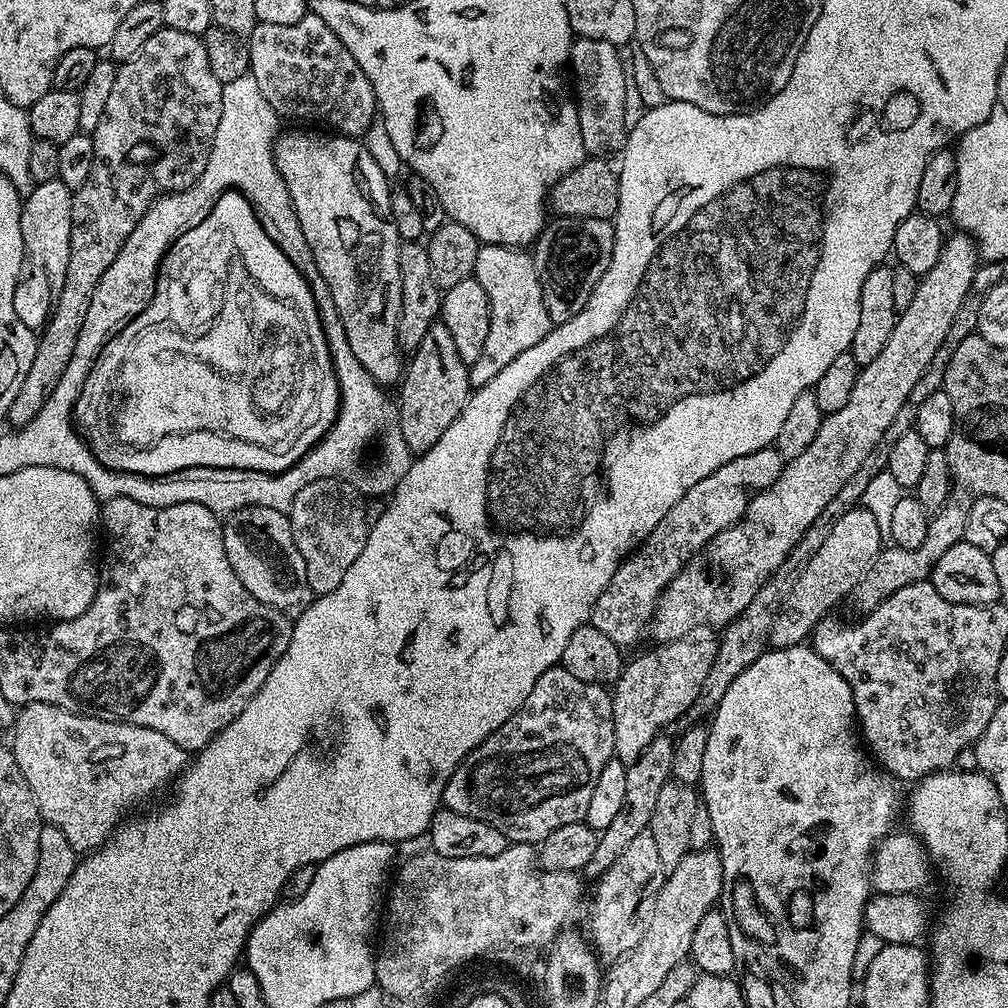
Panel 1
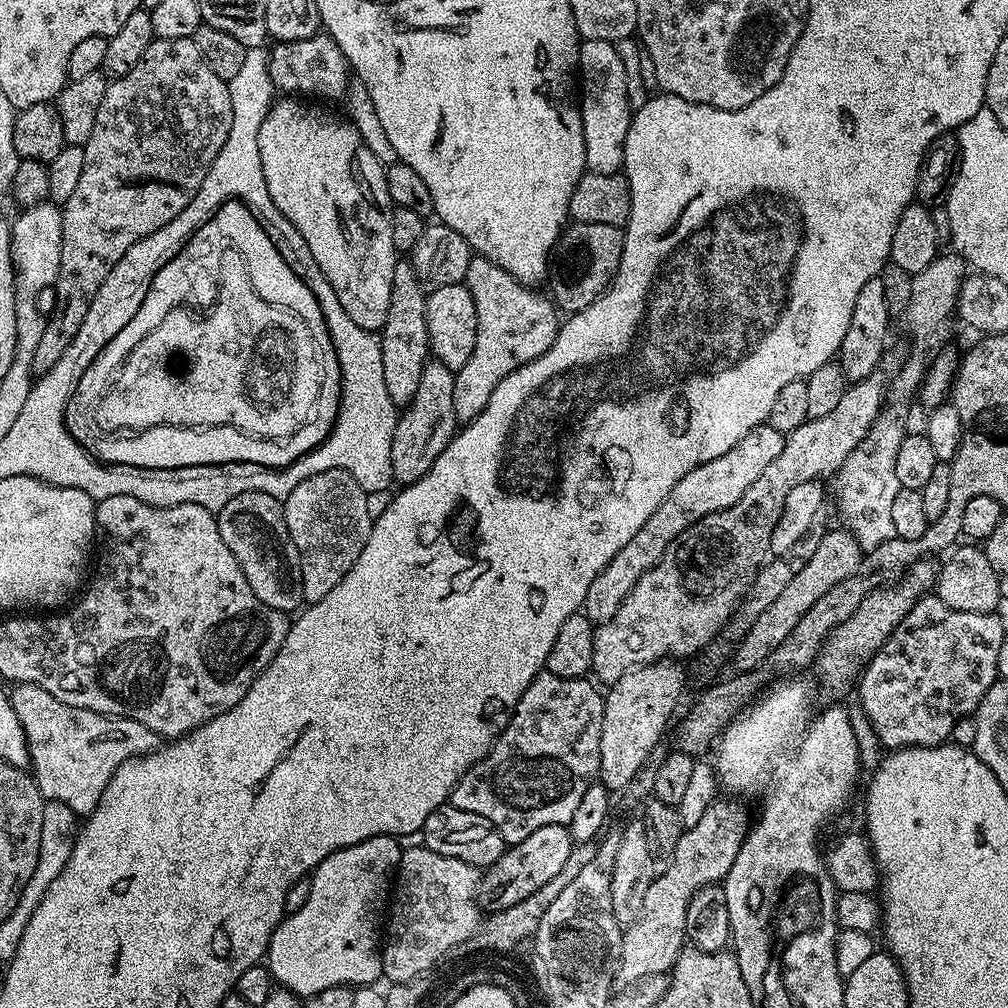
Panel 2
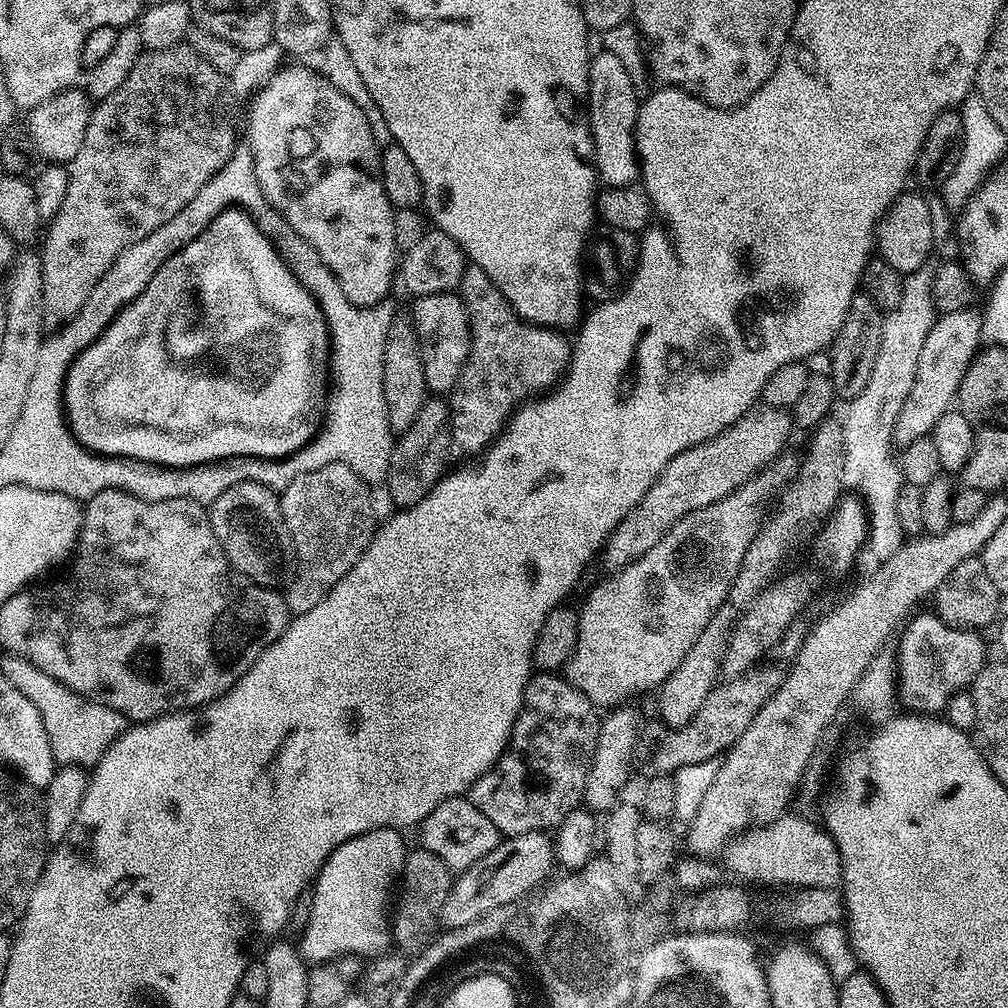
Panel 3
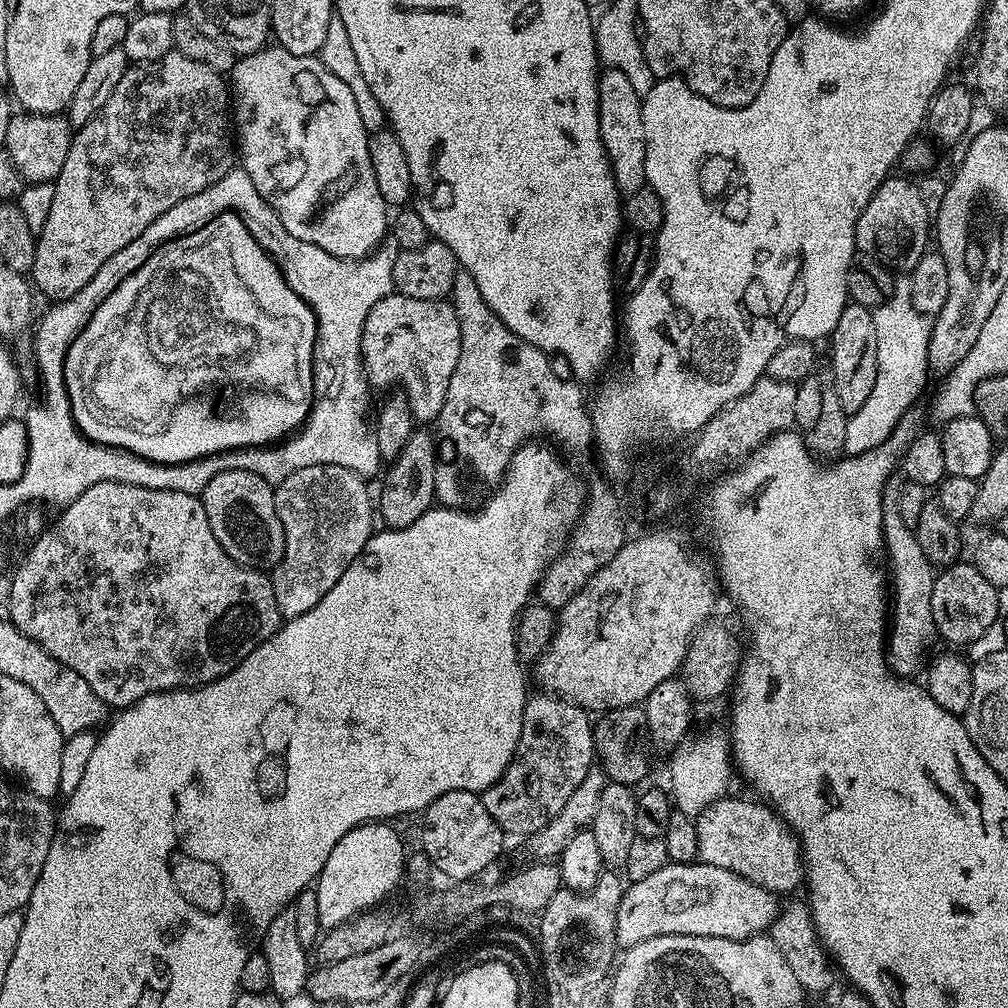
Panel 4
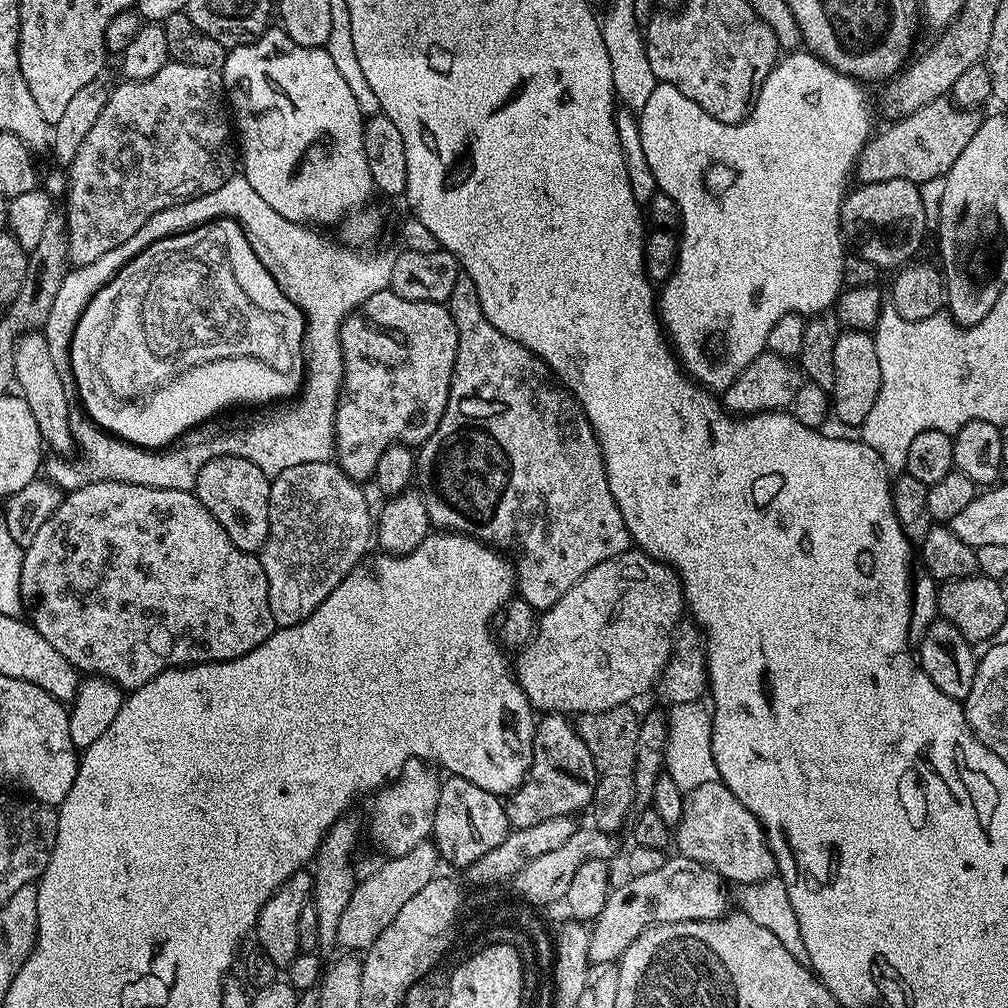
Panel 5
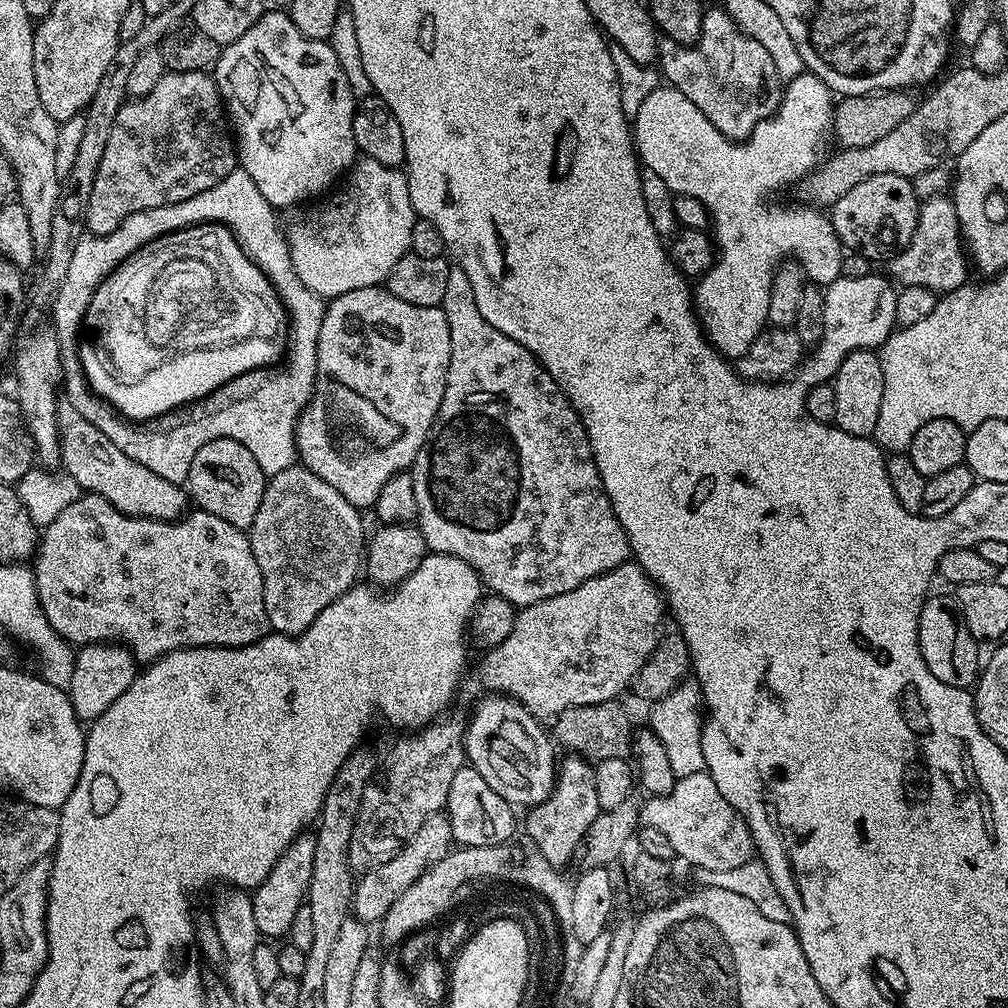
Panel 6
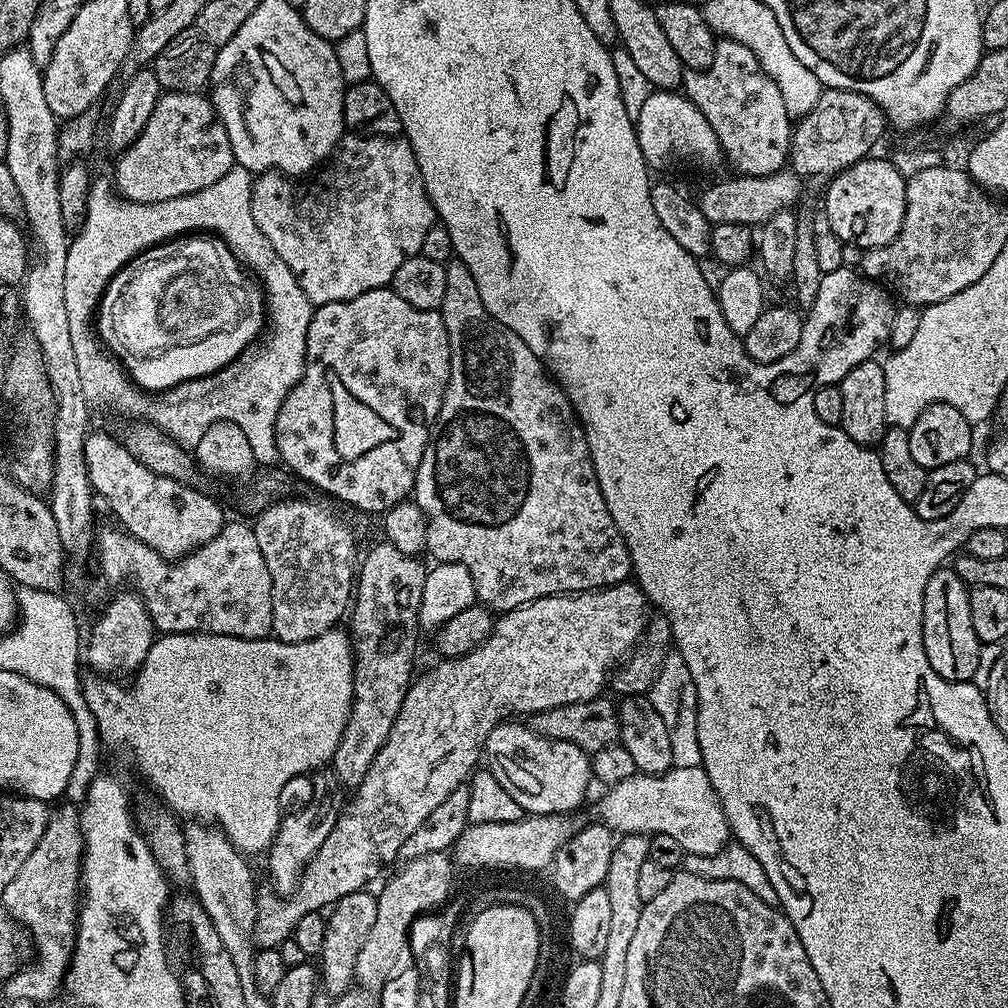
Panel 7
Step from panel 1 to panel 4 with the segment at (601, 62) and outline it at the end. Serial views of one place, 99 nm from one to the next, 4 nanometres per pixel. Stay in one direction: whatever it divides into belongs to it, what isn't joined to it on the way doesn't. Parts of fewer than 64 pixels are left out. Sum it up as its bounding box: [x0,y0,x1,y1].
[596,67,648,197]

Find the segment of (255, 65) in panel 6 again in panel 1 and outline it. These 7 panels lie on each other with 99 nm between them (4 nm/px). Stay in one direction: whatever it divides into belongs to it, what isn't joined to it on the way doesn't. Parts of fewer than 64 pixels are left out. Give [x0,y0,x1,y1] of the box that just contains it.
[272,130,402,385]

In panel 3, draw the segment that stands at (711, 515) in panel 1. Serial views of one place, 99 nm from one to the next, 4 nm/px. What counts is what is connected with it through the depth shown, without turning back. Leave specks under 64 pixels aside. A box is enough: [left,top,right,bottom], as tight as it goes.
[602,406,794,570]

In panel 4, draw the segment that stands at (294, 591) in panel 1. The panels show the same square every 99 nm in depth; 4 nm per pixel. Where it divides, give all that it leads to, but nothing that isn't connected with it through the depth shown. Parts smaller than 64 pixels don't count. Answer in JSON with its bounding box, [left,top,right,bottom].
[202,466,284,570]

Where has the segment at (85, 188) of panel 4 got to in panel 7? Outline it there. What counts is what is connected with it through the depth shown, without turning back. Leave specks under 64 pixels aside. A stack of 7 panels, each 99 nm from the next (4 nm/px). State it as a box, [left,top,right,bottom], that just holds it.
[115,91,234,204]

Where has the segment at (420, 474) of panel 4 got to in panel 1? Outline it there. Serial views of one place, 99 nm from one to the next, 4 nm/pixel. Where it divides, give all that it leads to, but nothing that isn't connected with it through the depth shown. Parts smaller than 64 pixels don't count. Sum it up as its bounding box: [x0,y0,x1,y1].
[398,322,470,454]

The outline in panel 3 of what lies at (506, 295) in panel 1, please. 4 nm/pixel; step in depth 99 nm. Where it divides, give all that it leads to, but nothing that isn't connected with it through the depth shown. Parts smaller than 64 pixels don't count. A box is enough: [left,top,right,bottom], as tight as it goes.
[450,262,572,458]

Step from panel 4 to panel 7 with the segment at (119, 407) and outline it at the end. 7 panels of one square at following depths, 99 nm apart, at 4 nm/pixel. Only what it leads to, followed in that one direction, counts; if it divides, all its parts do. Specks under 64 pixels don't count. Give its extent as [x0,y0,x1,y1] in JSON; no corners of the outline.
[94,234,266,394]

